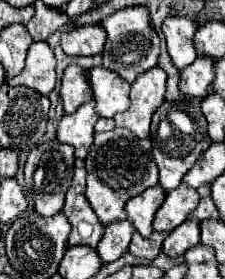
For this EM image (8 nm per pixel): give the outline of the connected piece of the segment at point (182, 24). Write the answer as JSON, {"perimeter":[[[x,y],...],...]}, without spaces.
{"perimeter":[[[169,16],[163,22],[163,34],[167,40],[167,50],[171,54],[173,64],[183,70],[197,58],[193,46],[193,34],[199,24],[187,16]]]}

